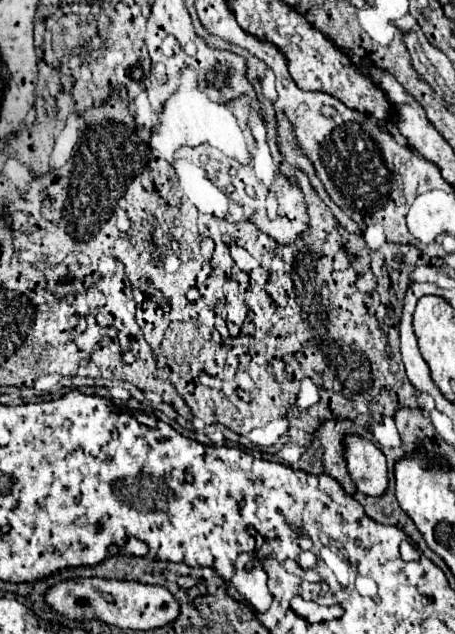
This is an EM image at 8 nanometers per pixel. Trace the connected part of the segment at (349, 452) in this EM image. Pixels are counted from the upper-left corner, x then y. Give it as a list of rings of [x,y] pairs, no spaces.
[[[358,435],[344,437],[344,455],[348,473],[360,493],[380,497],[388,489],[388,467],[384,453],[370,441]]]

